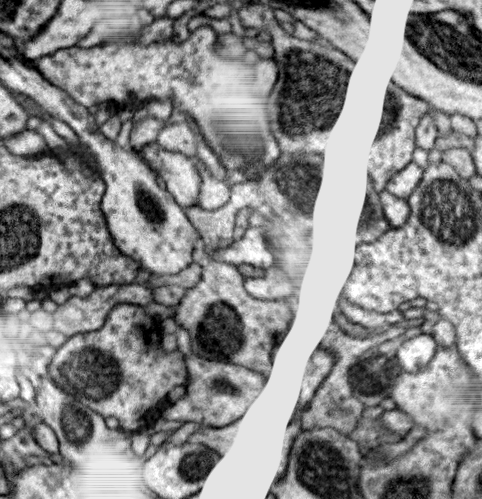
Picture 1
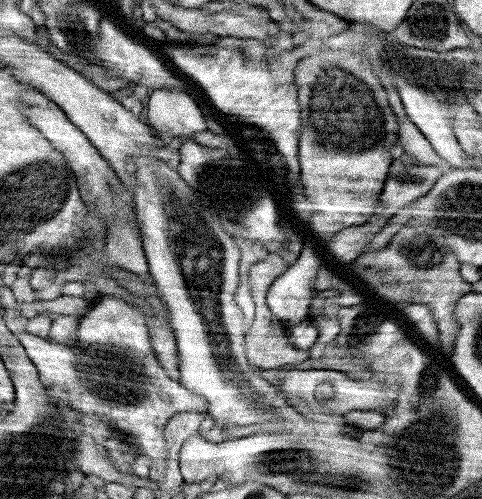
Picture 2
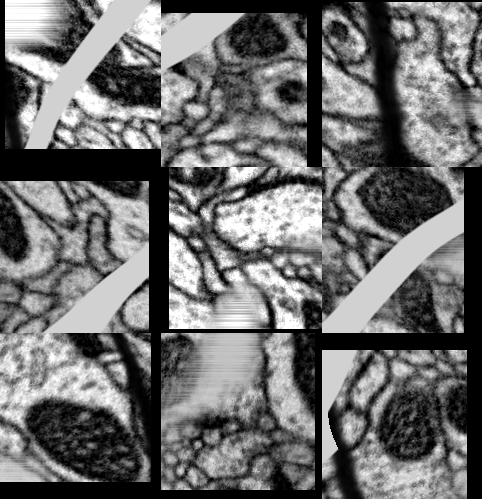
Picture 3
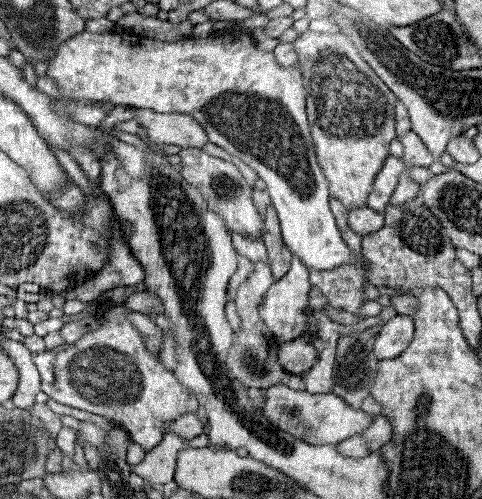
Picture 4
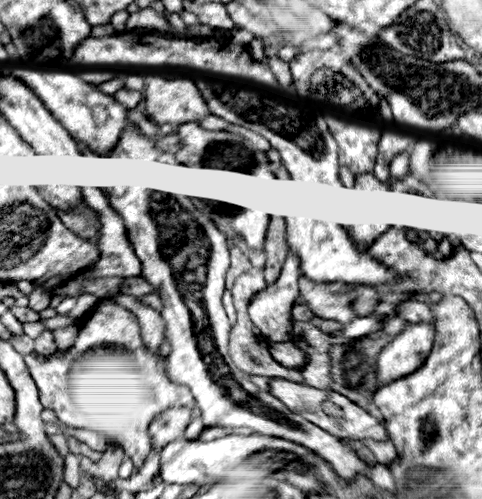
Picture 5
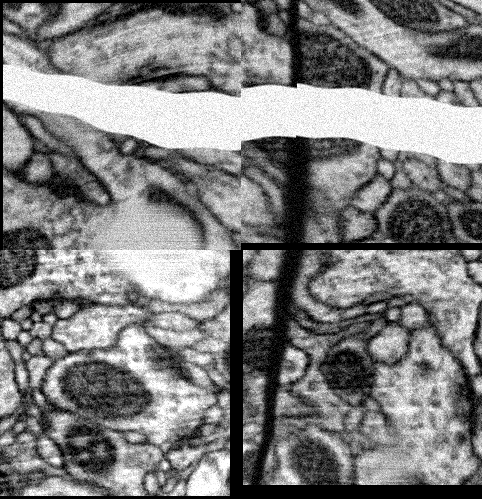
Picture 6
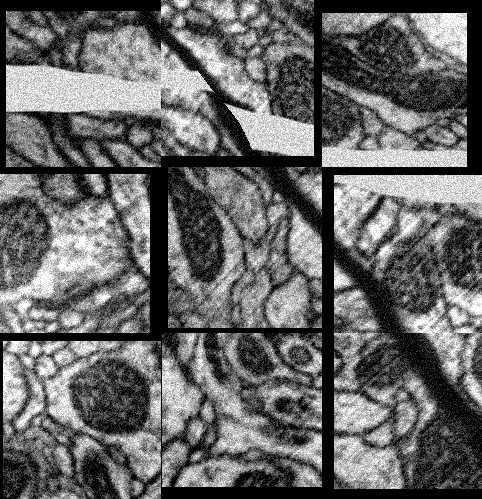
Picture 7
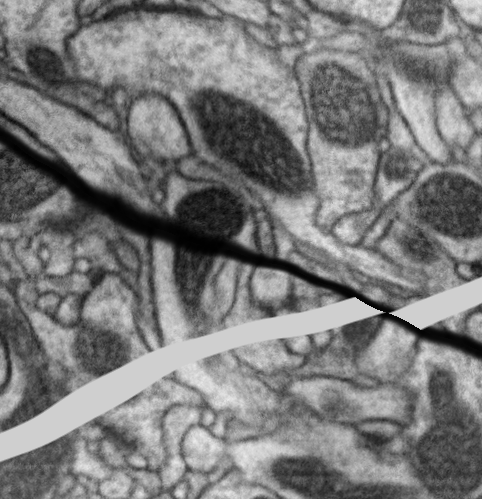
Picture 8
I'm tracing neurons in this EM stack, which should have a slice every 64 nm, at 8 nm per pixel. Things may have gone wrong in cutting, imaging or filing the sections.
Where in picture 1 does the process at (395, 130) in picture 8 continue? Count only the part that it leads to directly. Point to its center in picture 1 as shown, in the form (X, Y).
(461, 160)

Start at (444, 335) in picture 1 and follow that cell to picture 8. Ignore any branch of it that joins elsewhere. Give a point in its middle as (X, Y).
(374, 294)

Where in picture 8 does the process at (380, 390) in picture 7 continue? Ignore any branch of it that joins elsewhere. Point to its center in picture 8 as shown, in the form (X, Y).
(352, 329)

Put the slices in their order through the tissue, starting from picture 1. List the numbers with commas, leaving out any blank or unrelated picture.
1, 6, 3, 7, 4, 5, 2, 8

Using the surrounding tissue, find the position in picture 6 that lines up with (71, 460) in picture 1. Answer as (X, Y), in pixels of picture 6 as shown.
(79, 472)

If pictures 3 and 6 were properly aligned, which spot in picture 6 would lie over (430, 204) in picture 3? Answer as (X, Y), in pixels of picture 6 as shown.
(125, 391)

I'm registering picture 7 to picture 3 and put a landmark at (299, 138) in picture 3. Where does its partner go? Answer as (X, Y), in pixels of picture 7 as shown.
(289, 442)

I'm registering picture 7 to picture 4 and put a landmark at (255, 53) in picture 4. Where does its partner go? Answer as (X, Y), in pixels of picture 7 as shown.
(228, 56)

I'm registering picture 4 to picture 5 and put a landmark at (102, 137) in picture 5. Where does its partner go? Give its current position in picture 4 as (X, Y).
(97, 160)

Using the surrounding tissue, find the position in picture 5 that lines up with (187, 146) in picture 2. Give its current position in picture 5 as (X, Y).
(188, 130)

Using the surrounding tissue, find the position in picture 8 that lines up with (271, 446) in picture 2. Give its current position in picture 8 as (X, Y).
(281, 455)

